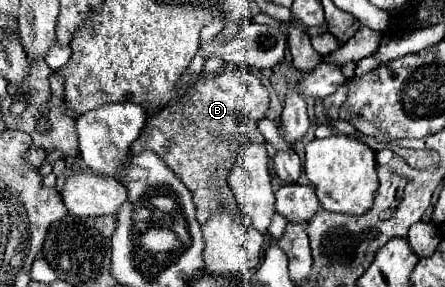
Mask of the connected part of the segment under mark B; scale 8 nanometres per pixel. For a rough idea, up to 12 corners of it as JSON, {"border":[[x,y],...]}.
{"border":[[236,68],[196,80],[148,118],[132,154],[156,152],[198,222],[236,210],[226,184],[268,90]]}

